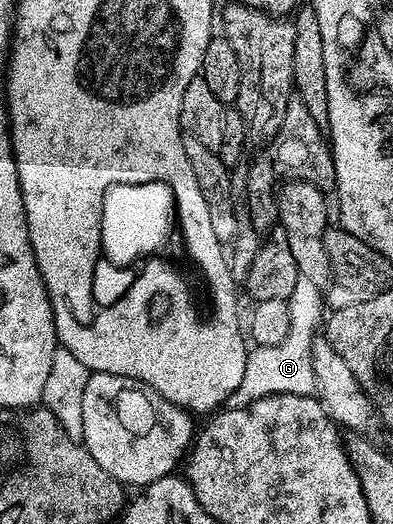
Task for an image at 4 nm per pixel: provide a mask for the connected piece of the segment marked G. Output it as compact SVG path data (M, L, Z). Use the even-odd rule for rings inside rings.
M299 276L289 302L292 327L288 329L288 335L284 335L280 343L260 345L247 352L244 379L240 379L240 387L236 387L234 394L228 398L225 408L246 409L268 395L291 393L308 397L315 392L312 351L324 321L324 293L319 285L312 283L312 279Z

